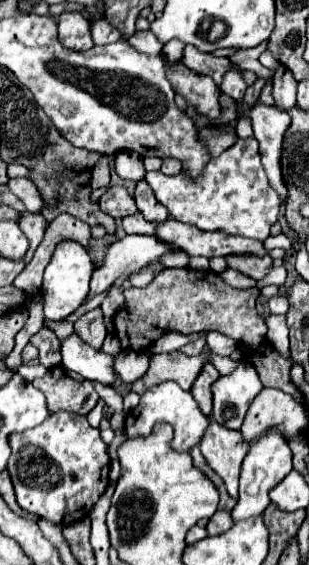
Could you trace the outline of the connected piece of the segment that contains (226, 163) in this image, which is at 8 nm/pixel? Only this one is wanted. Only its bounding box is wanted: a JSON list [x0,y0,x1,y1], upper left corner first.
[145,137,281,241]

